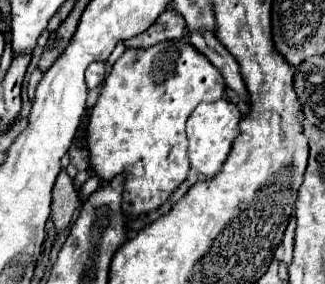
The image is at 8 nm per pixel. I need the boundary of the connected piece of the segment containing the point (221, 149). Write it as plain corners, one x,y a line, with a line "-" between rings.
218,99
214,103
200,103
192,115
188,117
186,123
186,131
188,131
188,155
190,155
190,163
196,171
200,171
202,175
206,175
208,179
214,177
222,163
226,161
230,149
232,149
232,141
238,137
240,127
240,111
236,105
232,105
228,99

